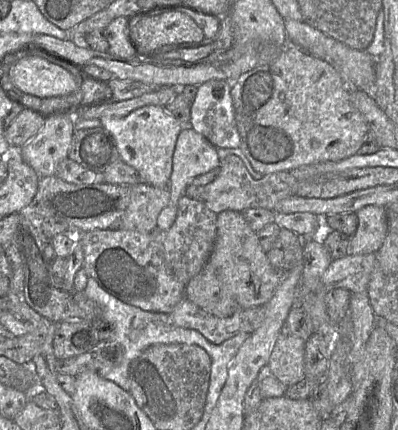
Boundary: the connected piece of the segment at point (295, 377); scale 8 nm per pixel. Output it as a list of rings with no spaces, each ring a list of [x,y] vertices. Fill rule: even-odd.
[[[281,332],[268,362],[268,372],[286,387],[294,385],[304,376],[305,340]]]

